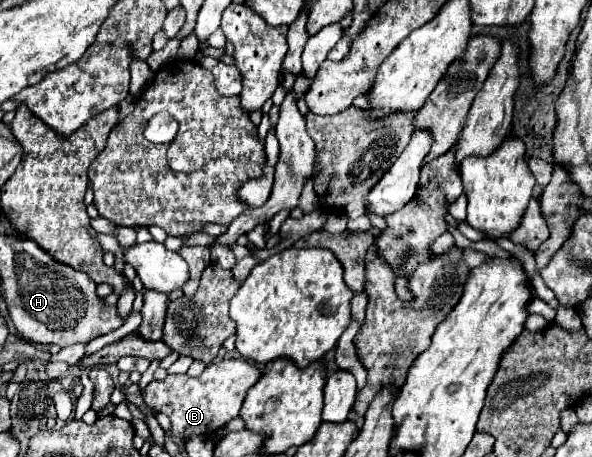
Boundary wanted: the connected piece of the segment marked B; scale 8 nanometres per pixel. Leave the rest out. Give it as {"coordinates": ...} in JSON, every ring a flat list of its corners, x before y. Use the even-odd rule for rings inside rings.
{"coordinates":[[222,359,218,363,210,363,200,377,168,375,162,381,152,381,142,389,142,399,152,411,166,413,170,417,170,431,174,437,188,441,192,437,212,435,238,417,248,389,258,379,260,371,254,363,246,359]]}

